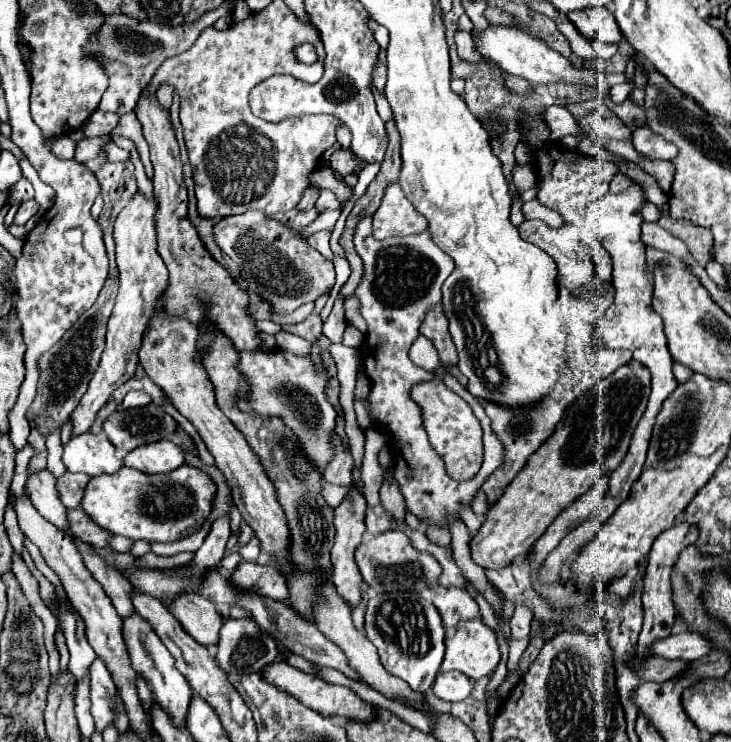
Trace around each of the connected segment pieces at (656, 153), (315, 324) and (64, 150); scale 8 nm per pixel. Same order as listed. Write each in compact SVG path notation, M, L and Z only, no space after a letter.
M637 128L633 132L633 146L649 156L649 158L661 158L661 160L671 160L677 154L677 146L665 142L661 136L653 134L649 128Z
M330 291L326 292L315 301L315 308L308 319L299 324L289 324L289 326L283 326L283 330L287 330L287 332L299 335L303 339L311 342L310 354L313 356L313 360L315 360L315 366L317 366L317 370L321 368L322 362L320 359L320 350L316 343L319 335L322 333L323 326L320 318L320 312L324 308L329 297Z
M65 136L65 138L61 138L59 142L55 142L55 144L51 146L51 152L53 152L57 158L61 158L61 160L71 160L73 154L75 154L75 142Z

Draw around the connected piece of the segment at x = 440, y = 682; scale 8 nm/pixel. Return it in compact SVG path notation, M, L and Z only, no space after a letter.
M445 672L445 674L437 674L431 688L441 700L459 702L469 696L471 680L465 678L465 674L461 674L461 672Z

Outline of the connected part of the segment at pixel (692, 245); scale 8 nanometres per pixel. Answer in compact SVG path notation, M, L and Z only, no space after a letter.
M663 210L657 222L659 222L661 228L665 228L665 230L669 230L673 236L681 238L681 240L687 244L691 256L693 256L701 266L705 266L705 264L709 262L711 246L713 246L713 236L709 234L709 230L691 224L689 220L671 218L669 210Z

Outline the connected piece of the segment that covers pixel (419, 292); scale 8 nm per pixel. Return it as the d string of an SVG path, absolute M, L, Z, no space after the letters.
M363 218L357 224L353 244L365 266L363 280L359 282L355 294L361 302L361 314L369 326L369 332L359 350L361 350L361 360L365 364L365 374L371 380L373 414L375 420L381 424L383 432L387 432L389 428L391 436L395 438L391 440L391 448L395 456L395 478L401 486L407 508L417 518L427 518L427 522L437 522L447 526L445 514L447 512L459 514L459 506L471 504L473 496L479 492L485 478L501 464L503 458L503 446L499 438L493 434L491 422L483 406L477 402L475 396L469 394L467 388L463 388L455 378L449 376L447 388L459 394L473 408L473 414L481 422L483 450L485 450L481 470L467 482L455 482L453 478L449 478L441 456L433 450L433 446L427 440L421 408L411 400L411 388L417 382L433 380L433 372L427 372L411 362L409 346L419 336L419 326L427 310L441 300L441 287L453 272L453 260L439 246L433 244L429 232L417 236L405 236L405 238L389 238L389 240L373 238L371 218Z

